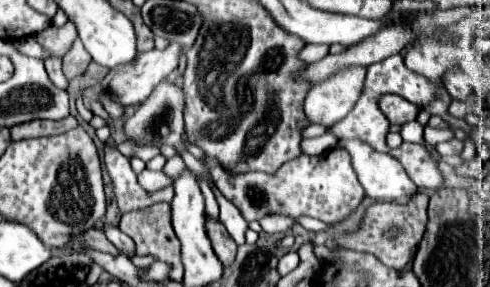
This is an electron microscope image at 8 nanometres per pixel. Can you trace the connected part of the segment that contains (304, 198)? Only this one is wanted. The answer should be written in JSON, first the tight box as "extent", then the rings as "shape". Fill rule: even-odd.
{"extent":[207,148,365,224],"shape":[[[333,148],[319,156],[303,154],[297,160],[285,162],[275,174],[247,172],[241,176],[229,176],[217,166],[217,160],[207,158],[207,164],[221,194],[241,210],[247,222],[261,220],[269,214],[281,214],[289,216],[293,222],[299,222],[301,216],[311,216],[333,224],[347,218],[365,196],[355,170],[351,168],[351,158],[343,148]]]}

